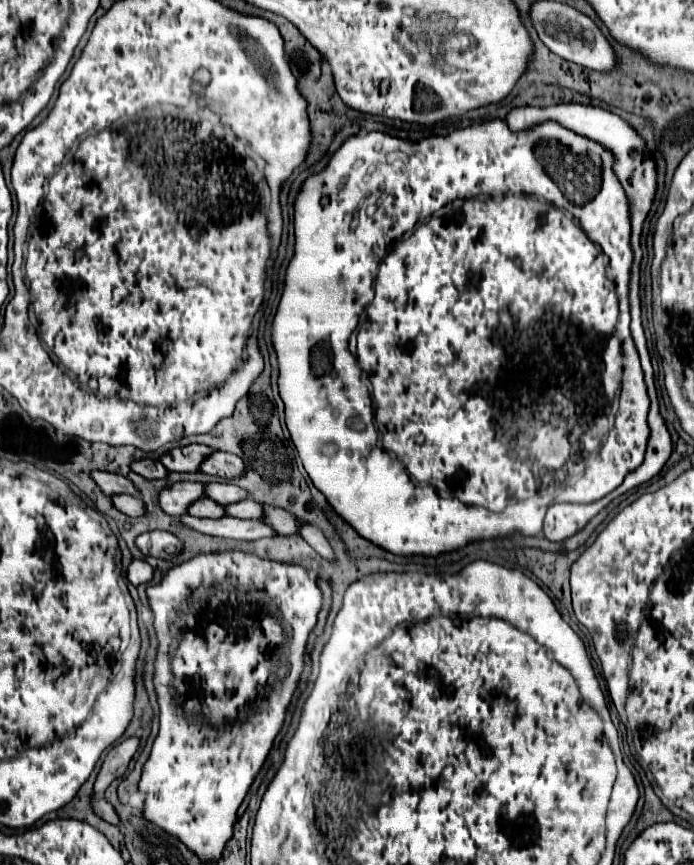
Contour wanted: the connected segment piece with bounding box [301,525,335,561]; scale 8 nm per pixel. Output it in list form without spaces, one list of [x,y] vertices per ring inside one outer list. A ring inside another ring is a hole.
[[[303,525],[303,533],[301,537],[327,561],[333,561],[335,559],[335,553],[333,553],[333,547],[329,545],[329,541],[325,539],[325,535],[315,527],[315,525]]]

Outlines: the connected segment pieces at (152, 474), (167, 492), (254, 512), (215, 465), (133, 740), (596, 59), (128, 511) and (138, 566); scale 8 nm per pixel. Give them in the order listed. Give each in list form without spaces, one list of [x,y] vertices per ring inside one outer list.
[[[143,459],[143,461],[135,461],[133,471],[137,471],[139,475],[147,477],[147,479],[163,479],[167,477],[167,469],[161,465],[161,461],[155,459]]]
[[[175,483],[173,487],[161,491],[159,503],[165,513],[179,517],[185,515],[189,505],[201,497],[205,497],[205,483]]]
[[[253,499],[247,501],[239,501],[235,505],[227,505],[227,509],[231,509],[231,517],[239,517],[239,519],[261,519],[265,515],[265,505],[257,503]]]
[[[215,451],[205,463],[203,463],[203,473],[209,475],[217,475],[223,479],[237,479],[245,473],[245,463],[241,457],[231,455],[231,453],[223,453],[223,451]]]
[[[129,737],[129,739],[121,741],[119,745],[115,745],[115,747],[105,755],[105,761],[103,761],[101,771],[99,771],[99,775],[97,775],[97,781],[95,781],[95,793],[97,793],[99,797],[105,793],[105,789],[107,789],[117,777],[121,777],[121,775],[127,771],[127,767],[129,767],[129,763],[131,763],[133,755],[137,753],[137,749],[139,749],[139,737]]]
[[[537,1],[531,7],[531,21],[539,39],[559,57],[567,61],[575,61],[589,69],[599,69],[599,71],[615,67],[615,55],[613,55],[611,45],[607,43],[599,27],[577,9],[563,3],[555,3],[555,1]]]
[[[121,495],[121,497],[111,497],[113,499],[113,505],[123,511],[125,515],[131,515],[131,517],[141,517],[145,515],[145,503],[139,499],[139,497],[127,497],[127,495]]]
[[[133,559],[129,569],[127,569],[127,579],[133,585],[141,585],[141,583],[149,583],[153,579],[153,567],[147,561],[141,559]]]

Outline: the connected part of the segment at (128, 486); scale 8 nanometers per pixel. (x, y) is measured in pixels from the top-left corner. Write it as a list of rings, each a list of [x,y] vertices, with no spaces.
[[[99,471],[99,473],[91,473],[91,477],[95,477],[97,485],[101,487],[101,491],[105,495],[119,495],[119,493],[139,495],[139,489],[135,487],[135,483],[131,483],[123,475],[113,475],[113,473],[107,473],[107,471]]]

